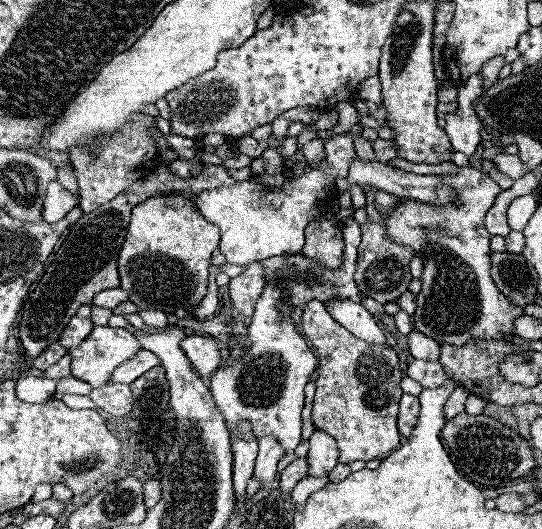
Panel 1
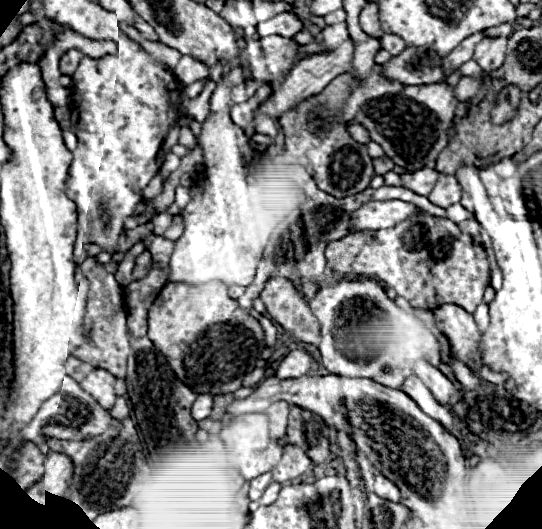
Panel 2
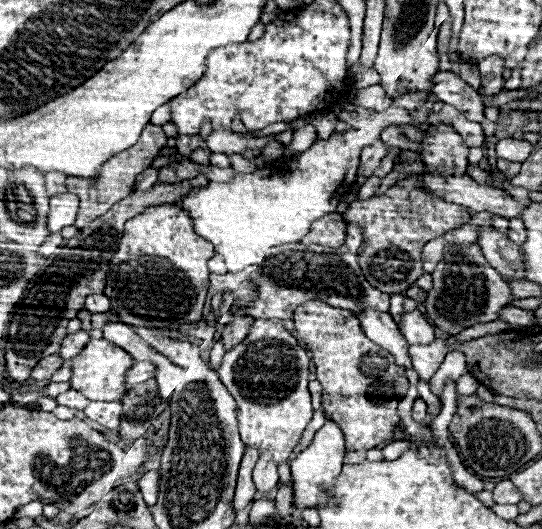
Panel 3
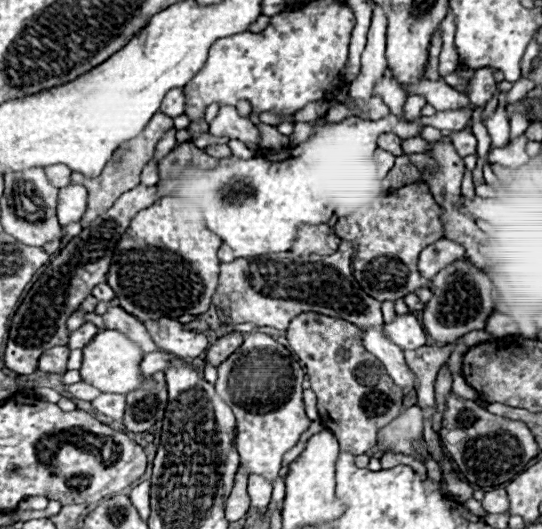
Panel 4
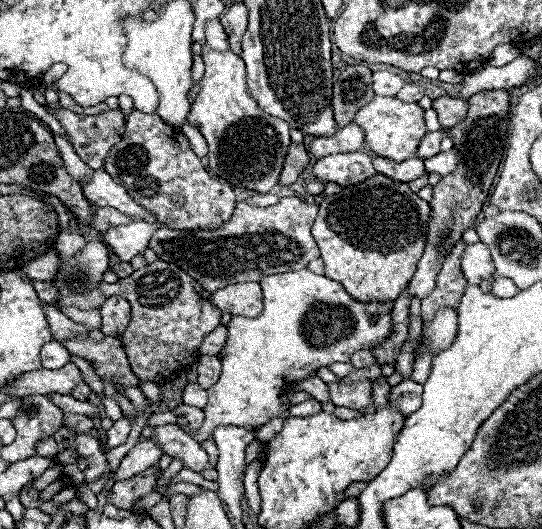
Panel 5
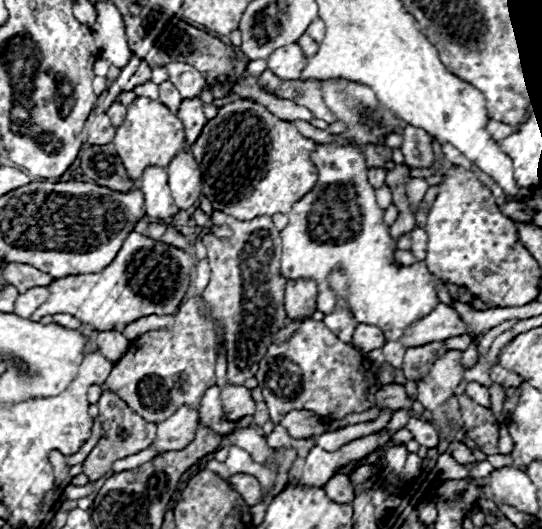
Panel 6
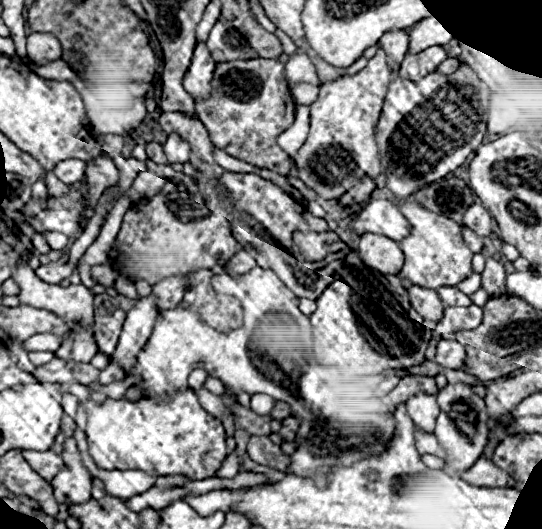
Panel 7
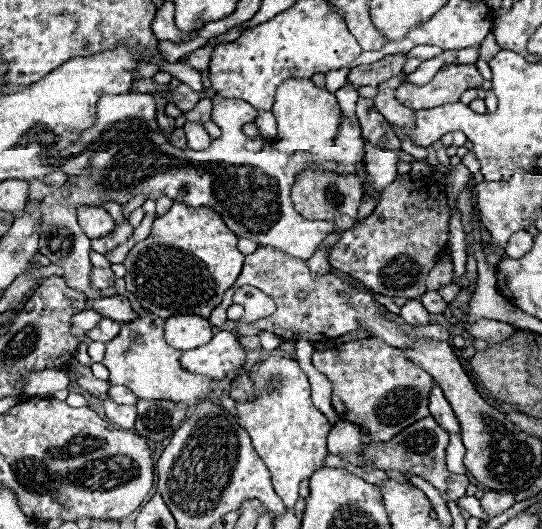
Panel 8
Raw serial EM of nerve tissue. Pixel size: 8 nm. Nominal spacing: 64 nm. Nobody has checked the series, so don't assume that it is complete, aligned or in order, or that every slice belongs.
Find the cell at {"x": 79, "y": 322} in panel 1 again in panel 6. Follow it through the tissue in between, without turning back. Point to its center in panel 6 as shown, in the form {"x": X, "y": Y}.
{"x": 168, "y": 96}

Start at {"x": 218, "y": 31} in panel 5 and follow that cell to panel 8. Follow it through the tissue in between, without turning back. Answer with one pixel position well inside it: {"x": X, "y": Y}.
{"x": 287, "y": 528}

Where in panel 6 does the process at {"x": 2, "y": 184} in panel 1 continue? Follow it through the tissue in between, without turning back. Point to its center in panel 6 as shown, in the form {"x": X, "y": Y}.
{"x": 272, "y": 21}

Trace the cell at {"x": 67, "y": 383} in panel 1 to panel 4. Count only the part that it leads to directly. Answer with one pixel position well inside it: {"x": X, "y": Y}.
{"x": 82, "y": 391}

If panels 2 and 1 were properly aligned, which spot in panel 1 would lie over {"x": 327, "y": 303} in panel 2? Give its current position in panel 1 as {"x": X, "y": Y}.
{"x": 263, "y": 338}

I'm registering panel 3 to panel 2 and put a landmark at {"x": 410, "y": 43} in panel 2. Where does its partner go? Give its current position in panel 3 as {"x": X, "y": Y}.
{"x": 529, "y": 245}

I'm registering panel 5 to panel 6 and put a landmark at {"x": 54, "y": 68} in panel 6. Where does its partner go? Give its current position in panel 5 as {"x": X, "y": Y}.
{"x": 444, "y": 28}

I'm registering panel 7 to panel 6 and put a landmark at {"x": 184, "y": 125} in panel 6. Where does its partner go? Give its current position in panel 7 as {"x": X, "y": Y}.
{"x": 422, "y": 287}

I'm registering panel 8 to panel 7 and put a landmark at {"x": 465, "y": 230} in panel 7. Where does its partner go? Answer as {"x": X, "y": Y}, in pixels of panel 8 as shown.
{"x": 127, "y": 396}

